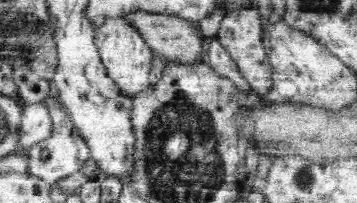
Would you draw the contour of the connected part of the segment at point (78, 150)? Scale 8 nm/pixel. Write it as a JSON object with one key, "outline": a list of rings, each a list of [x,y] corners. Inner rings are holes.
{"outline":[[[50,96],[49,98],[43,99],[43,102],[47,104],[47,108],[51,112],[54,133],[49,140],[33,145],[29,149],[29,173],[39,179],[45,180],[49,185],[53,186],[53,183],[59,183],[61,179],[65,179],[65,177],[69,177],[69,175],[73,175],[75,171],[79,170],[83,163],[90,158],[90,151],[89,146],[77,132],[71,119],[68,118],[58,98],[56,96]]]}

